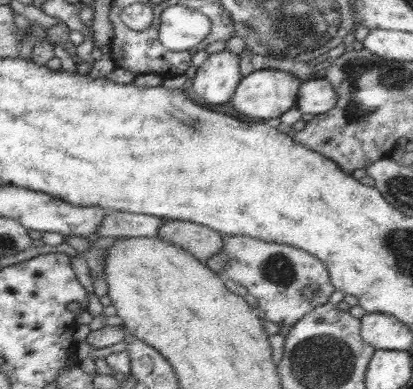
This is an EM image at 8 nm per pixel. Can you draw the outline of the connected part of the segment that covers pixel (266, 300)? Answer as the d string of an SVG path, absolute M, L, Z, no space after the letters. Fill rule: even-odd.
M224 234L223 248L205 263L215 271L223 281L234 280L244 286L249 294L258 300L261 318L276 322L278 325L293 326L307 312L329 302L336 288L331 284L330 274L325 264L290 244L272 243L248 236ZM307 284L317 284L319 295L315 299L306 299L301 294Z

